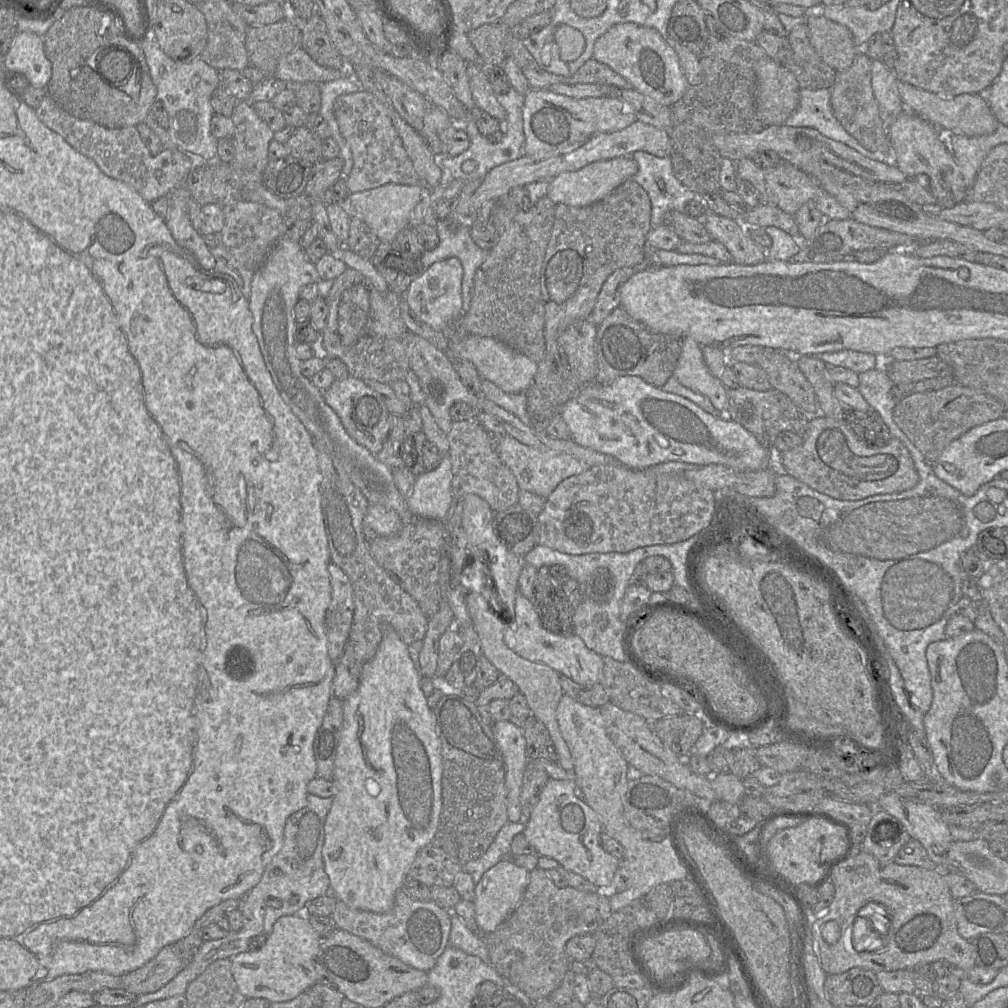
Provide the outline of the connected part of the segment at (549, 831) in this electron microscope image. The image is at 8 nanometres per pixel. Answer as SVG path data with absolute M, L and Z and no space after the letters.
M549 779L522 834L538 856L556 860L560 866L582 876L598 890L608 890L621 861L602 848L601 822L596 812L575 794L576 786L574 779Z

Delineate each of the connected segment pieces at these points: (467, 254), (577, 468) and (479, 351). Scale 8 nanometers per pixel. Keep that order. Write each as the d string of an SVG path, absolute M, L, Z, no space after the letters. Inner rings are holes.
M452 212L448 219L438 219L436 226L439 245L421 256L424 271L436 262L458 258L464 268L462 279L463 313L470 308L474 277L478 268L487 258L488 252L472 240L469 225L452 226Z
M506 434L496 438L496 451L502 462L511 470L521 490L533 492L545 499L564 479L585 471L589 466L575 457L550 449L537 449L525 445Z
M468 334L452 349L460 358L470 361L476 367L481 379L491 381L507 393L526 392L538 368L537 362L492 337Z

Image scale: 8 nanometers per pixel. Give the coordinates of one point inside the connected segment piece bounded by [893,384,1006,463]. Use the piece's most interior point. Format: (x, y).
(931, 420)

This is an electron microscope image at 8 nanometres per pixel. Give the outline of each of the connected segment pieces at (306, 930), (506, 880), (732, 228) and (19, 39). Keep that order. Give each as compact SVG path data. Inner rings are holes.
M305 914L282 916L273 925L265 944L256 951L246 951L232 958L231 971L242 995L270 1002L285 1002L317 982L315 957L322 937L311 927Z
M501 860L487 870L475 885L474 907L477 926L482 934L494 932L520 903L528 885L529 871L508 860Z
M711 211L701 220L713 240L719 241L727 248L734 263L756 265L766 261L767 249L748 236L746 226L741 221L734 221Z
M18 32L4 56L7 71L26 76L30 85L46 89L52 75L51 62L44 52L44 40L34 32Z

